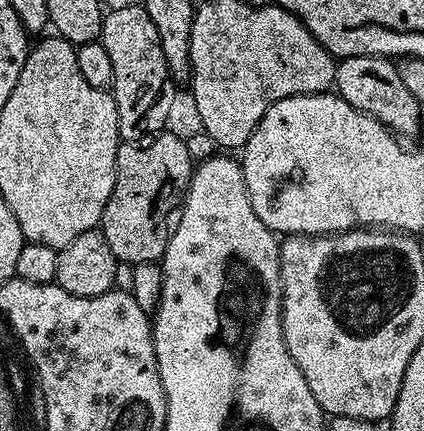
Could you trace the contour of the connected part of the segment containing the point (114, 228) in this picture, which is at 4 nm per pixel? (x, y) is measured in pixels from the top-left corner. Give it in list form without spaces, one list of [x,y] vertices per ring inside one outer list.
[[[161,131],[147,142],[121,143],[116,155],[114,190],[106,210],[102,210],[98,228],[117,261],[125,264],[159,261],[163,257],[170,235],[168,215],[179,209],[192,181],[194,161],[186,139],[168,131]]]

